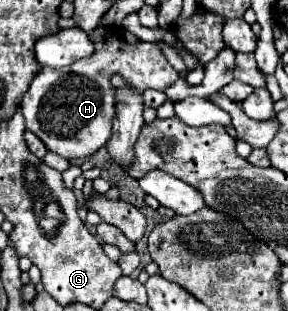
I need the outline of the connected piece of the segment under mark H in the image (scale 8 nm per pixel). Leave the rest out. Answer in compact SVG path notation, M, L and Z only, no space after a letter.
M101 23L89 33L89 39L95 43L91 57L59 69L41 69L21 101L27 129L33 131L49 151L65 159L89 157L111 137L117 93L111 85L113 75L121 75L137 93L147 89L165 91L179 77L155 43L127 43L121 33L111 33L111 27Z

